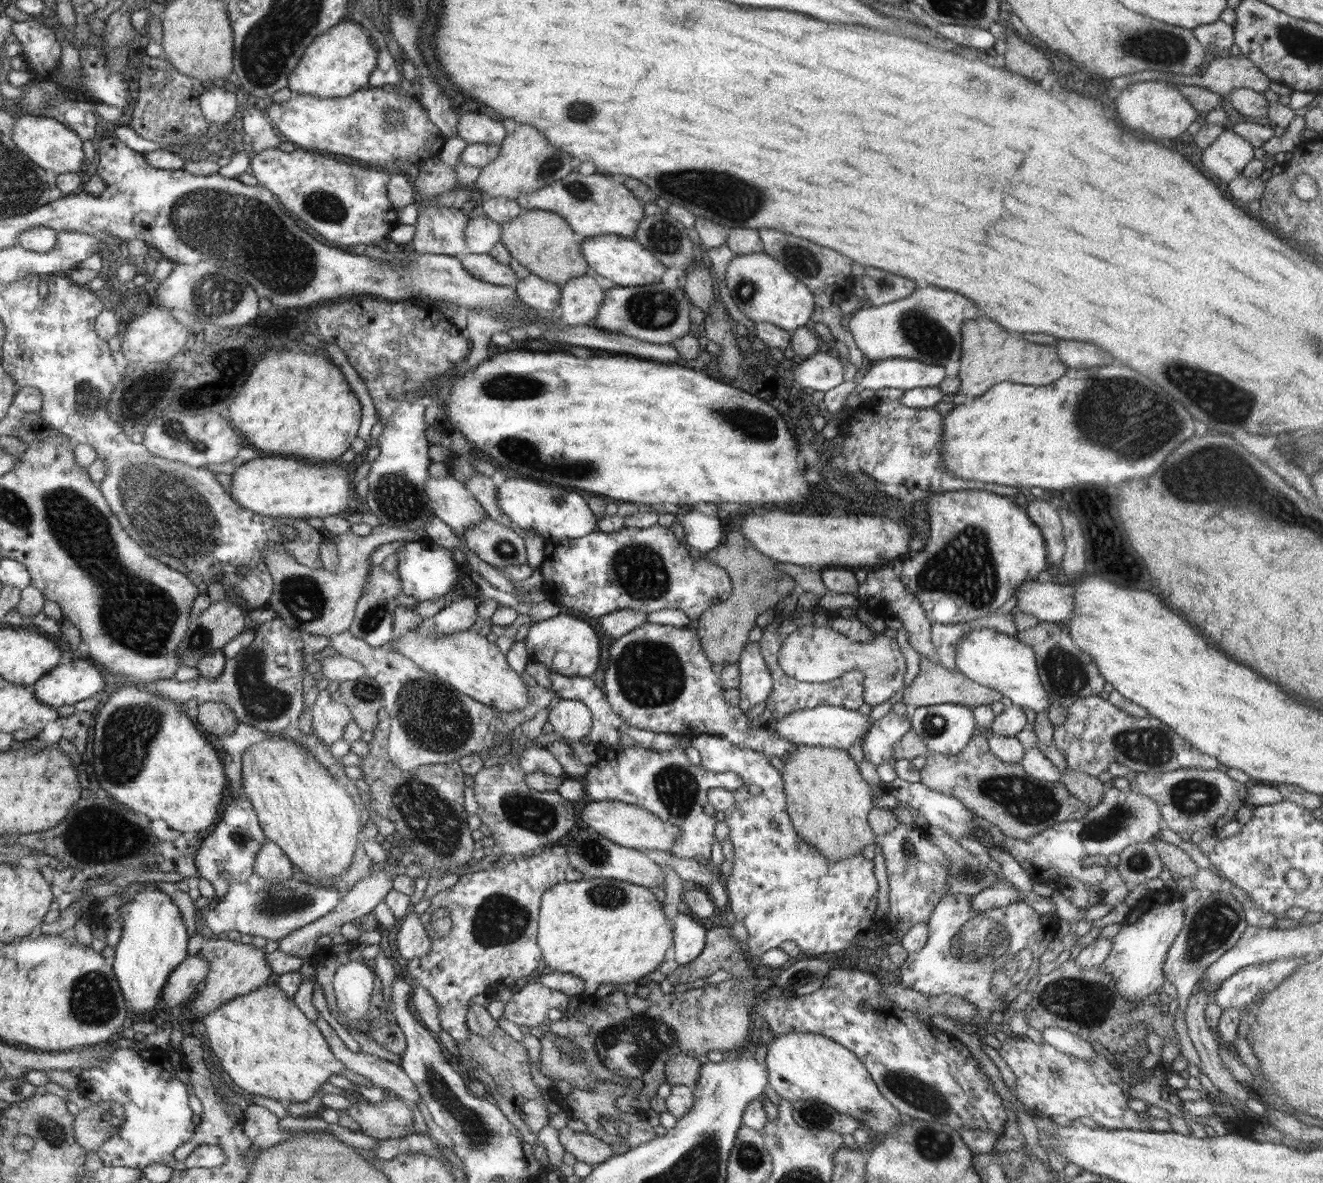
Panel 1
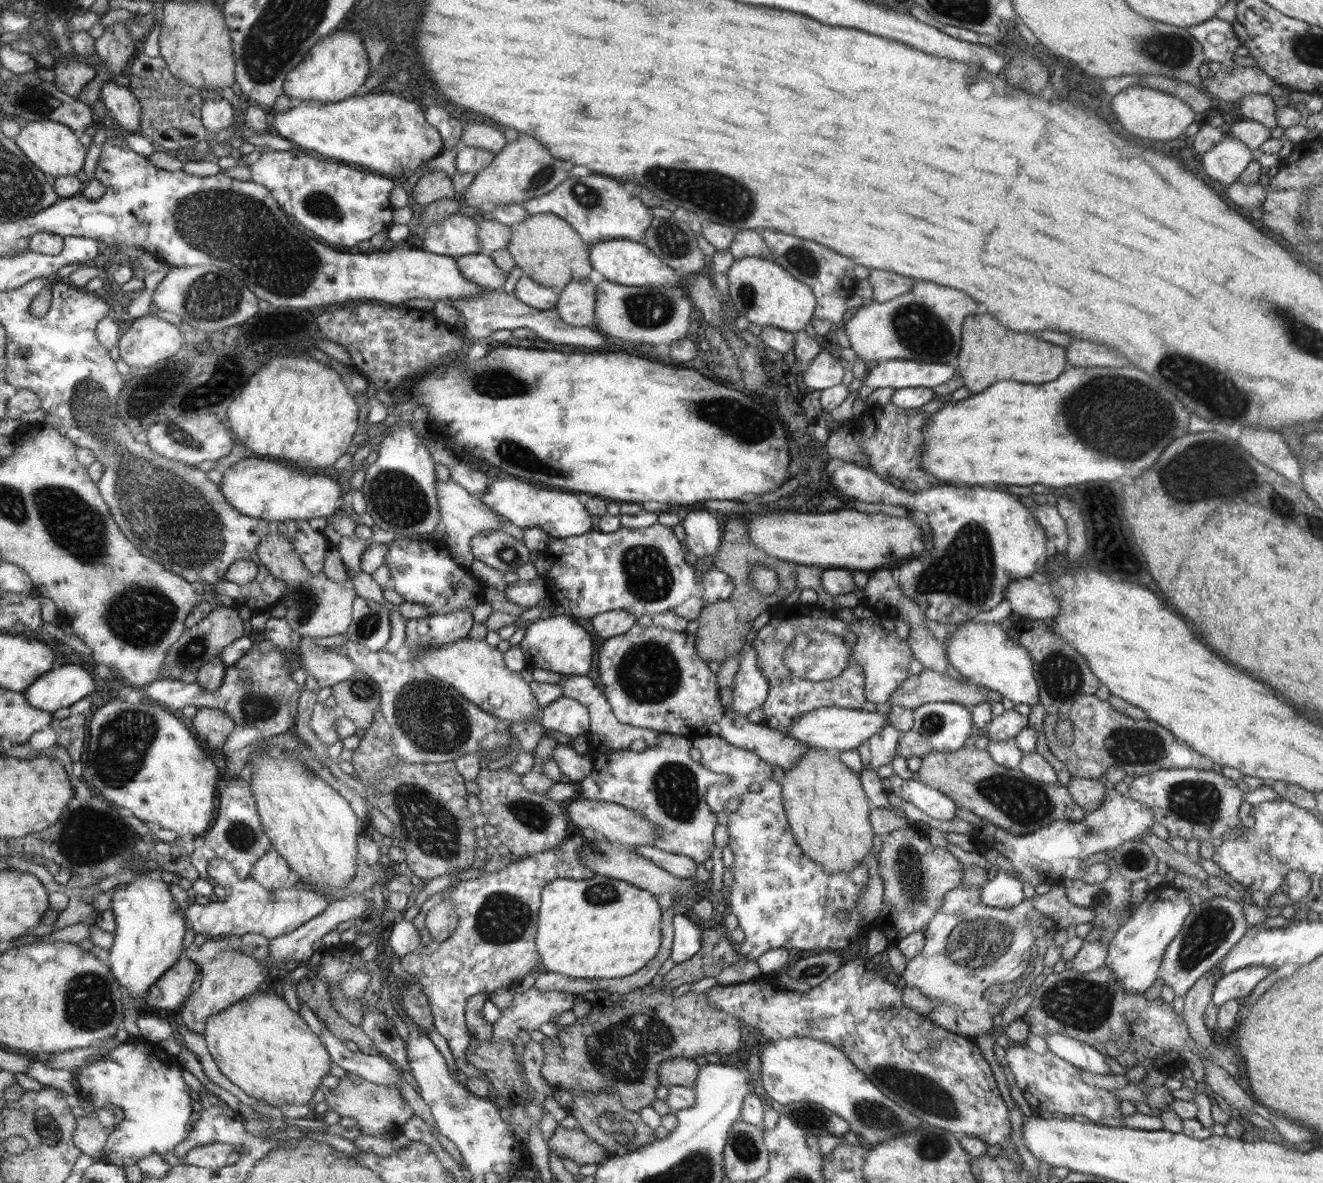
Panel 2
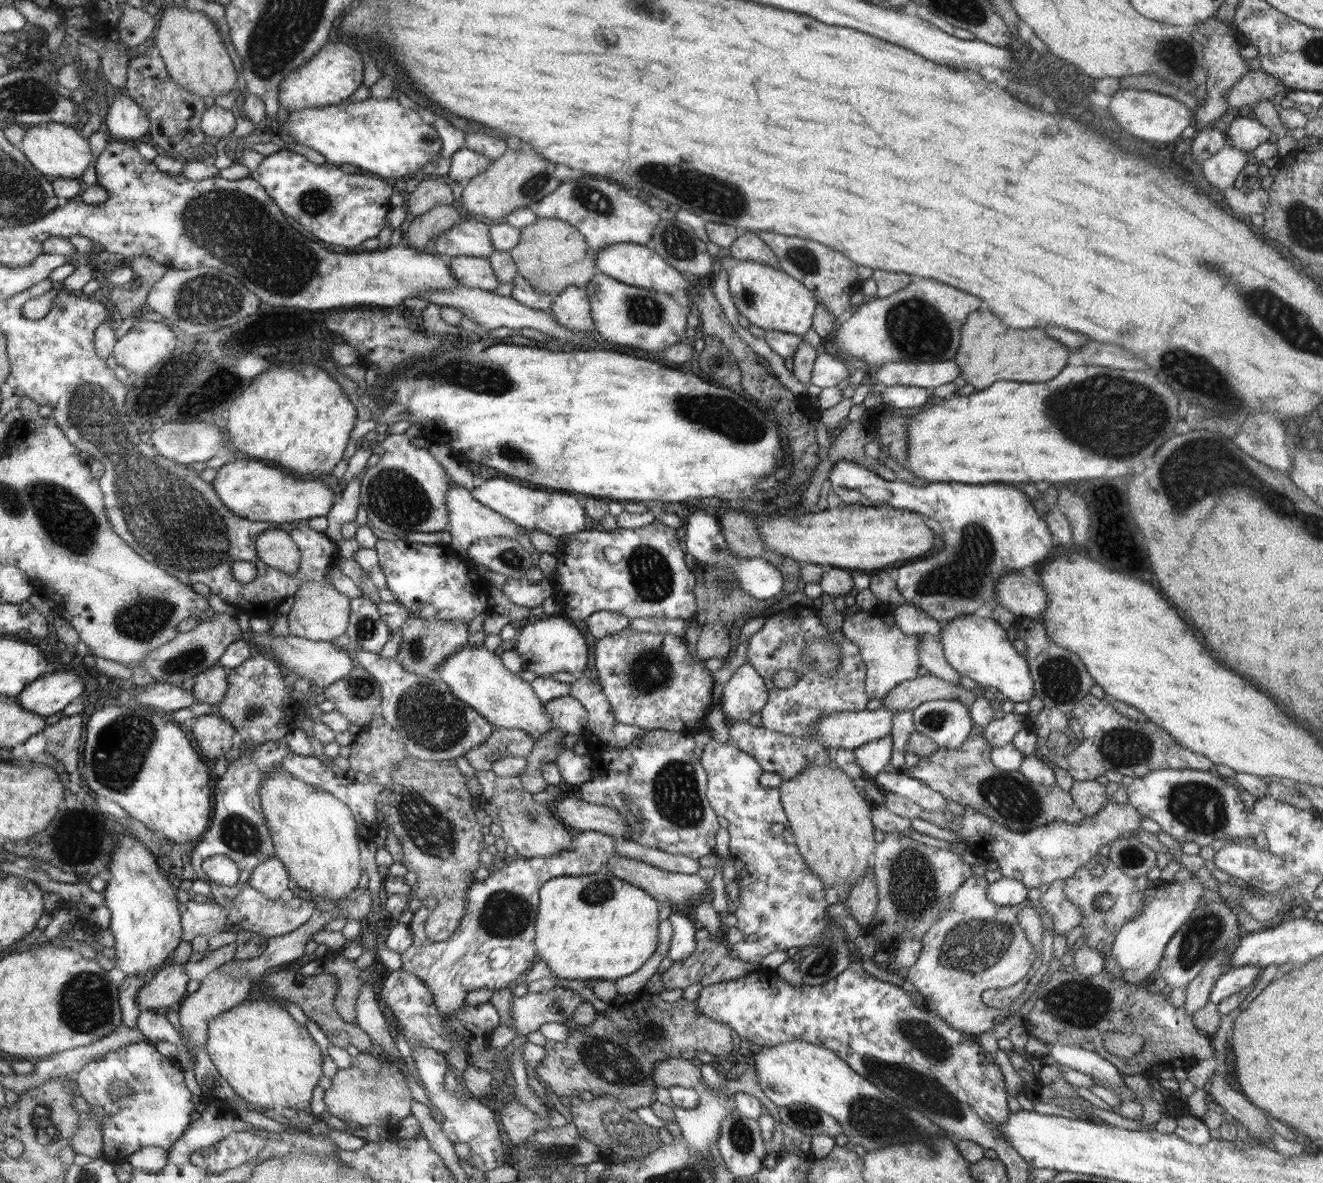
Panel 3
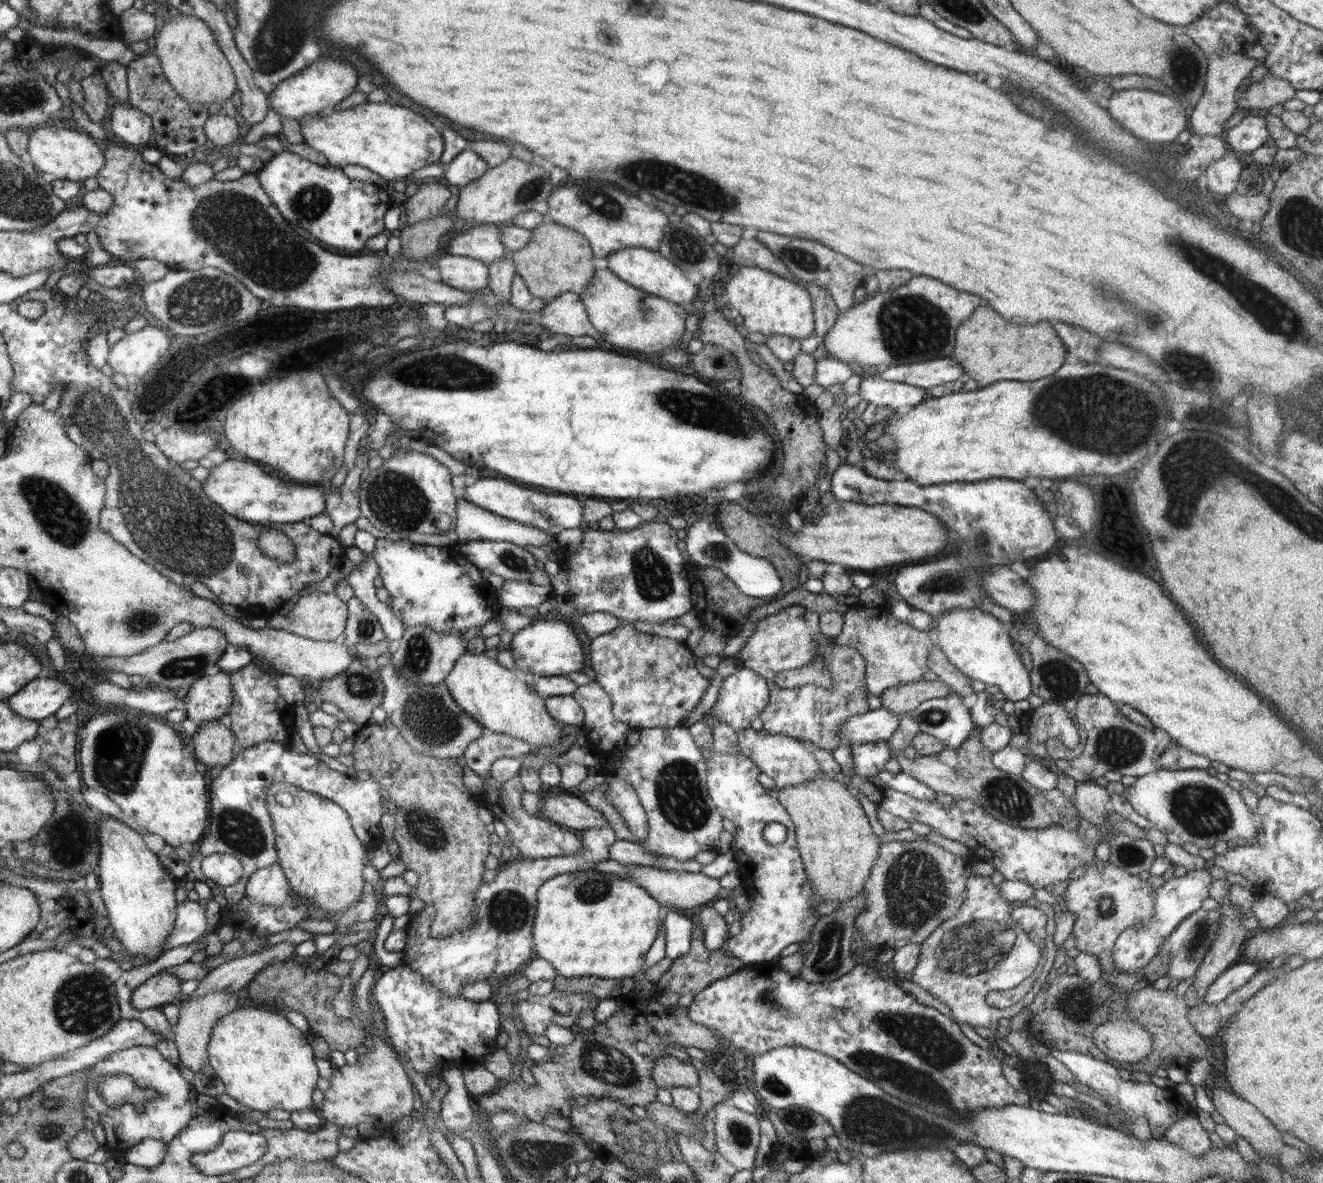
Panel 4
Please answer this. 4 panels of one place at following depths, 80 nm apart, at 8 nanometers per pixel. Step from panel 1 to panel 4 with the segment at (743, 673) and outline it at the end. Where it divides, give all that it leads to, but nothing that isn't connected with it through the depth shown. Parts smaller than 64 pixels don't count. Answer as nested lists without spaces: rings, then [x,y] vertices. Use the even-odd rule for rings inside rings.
[[[738,668],[730,676],[727,676],[717,696],[717,701],[711,708],[712,715],[730,726],[738,734],[742,729],[751,727],[752,721],[762,713],[769,703],[769,686],[768,681],[756,672],[750,669]]]

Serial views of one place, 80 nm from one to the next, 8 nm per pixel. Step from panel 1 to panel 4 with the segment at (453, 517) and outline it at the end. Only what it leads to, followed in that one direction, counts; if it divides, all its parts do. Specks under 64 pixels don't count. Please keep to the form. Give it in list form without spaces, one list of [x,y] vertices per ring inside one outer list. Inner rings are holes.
[[[463,493],[457,497],[455,533],[458,537],[457,546],[470,541],[489,540],[492,542],[510,542],[524,548],[527,545],[540,546],[540,548],[544,546],[547,550],[550,550],[549,544],[551,544],[551,540],[555,540],[557,536],[557,534],[540,530],[540,528],[536,528],[535,526],[520,524],[520,522],[516,522],[515,520],[508,520],[508,518],[504,518],[503,516],[492,514],[492,512],[488,512],[488,510],[484,510],[468,502],[463,498]]]

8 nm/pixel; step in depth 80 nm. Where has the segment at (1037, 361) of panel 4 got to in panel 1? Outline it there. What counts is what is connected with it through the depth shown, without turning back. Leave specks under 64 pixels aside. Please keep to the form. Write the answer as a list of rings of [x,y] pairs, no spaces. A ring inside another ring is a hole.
[[[981,317],[965,320],[961,326],[960,393],[968,398],[982,396],[1001,382],[1037,386],[1052,384],[1067,372],[1067,364],[1060,360],[1054,345],[1026,341],[1019,334],[998,326],[992,319]]]

